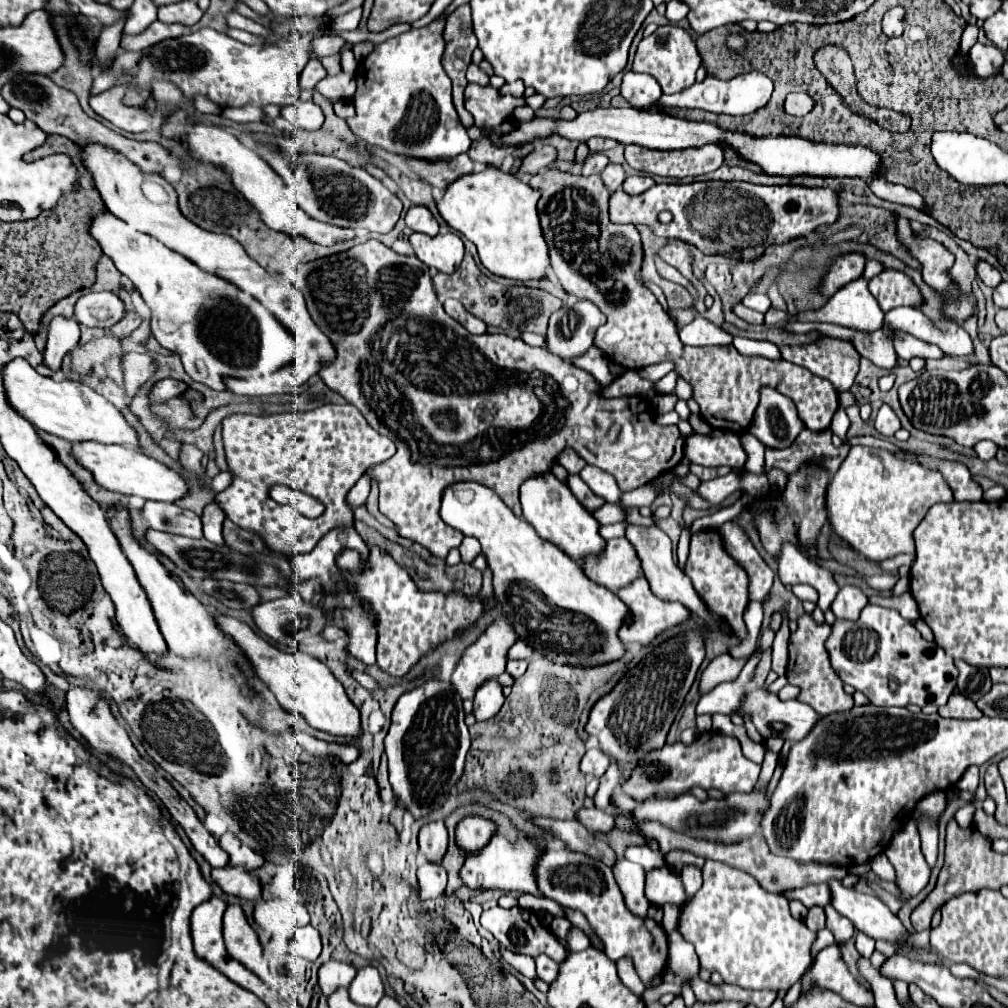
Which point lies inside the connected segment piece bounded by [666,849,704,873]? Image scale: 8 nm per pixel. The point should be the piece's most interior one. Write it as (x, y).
(676, 859)

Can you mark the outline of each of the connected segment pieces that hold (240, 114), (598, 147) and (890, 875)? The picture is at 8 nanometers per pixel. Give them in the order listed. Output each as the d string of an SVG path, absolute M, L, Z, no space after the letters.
M234 107L234 109L224 109L220 113L222 119L234 121L234 123L252 123L252 121L264 121L264 113L258 107Z
M592 137L592 139L588 141L590 151L606 151L606 149L616 147L616 145L618 145L616 141L612 141L612 139L604 139L604 137Z
M884 853L878 854L870 861L871 870L881 879L895 881L896 874Z

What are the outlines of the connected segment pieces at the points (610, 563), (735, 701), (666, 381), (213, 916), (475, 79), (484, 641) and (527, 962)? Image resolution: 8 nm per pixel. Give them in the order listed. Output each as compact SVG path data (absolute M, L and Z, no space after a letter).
M626 537L610 539L606 543L606 551L602 555L588 557L582 567L592 581L608 587L610 591L618 591L642 577L640 559Z
M752 657L744 665L744 669L740 671L736 681L720 683L712 691L702 695L698 705L696 705L696 715L712 715L712 713L726 713L726 715L730 715L732 711L736 711L736 707L740 705L740 699L744 697L746 683L750 683L752 677L754 677L756 663L758 663L758 657Z
M671 371L665 375L662 379L655 382L654 391L656 393L670 393L673 392L676 386L678 374L675 371Z
M210 897L208 901L200 903L194 911L192 911L192 917L190 917L190 935L192 935L192 943L194 943L194 951L200 959L204 959L206 963L210 963L214 969L218 969L220 973L224 973L228 979L232 979L234 983L238 983L240 987L252 991L256 997L260 997L266 1005L274 999L274 993L270 991L270 987L266 983L262 983L260 979L256 979L256 975L252 975L252 971L248 971L244 965L232 961L226 953L226 947L224 947L224 941L222 941L222 915L224 915L224 909L226 909L226 903L218 897Z
M470 65L468 67L468 71L466 71L466 79L470 81L470 83L478 83L478 85L488 85L488 75L484 73L484 71L480 71L480 67L478 65Z
M502 617L498 619L494 625L488 627L488 631L470 647L466 647L466 651L462 653L452 677L450 677L450 683L452 687L456 689L456 693L462 697L462 699L474 699L474 693L476 689L486 683L488 679L492 677L498 677L500 673L504 673L504 665L506 665L506 653L508 653L508 647L512 647L512 643L516 641L516 633L512 631L510 623Z
M502 949L502 957L522 975L534 979L536 977L536 967L534 967L534 959L528 957L528 955L518 955L518 953L512 953L508 949Z

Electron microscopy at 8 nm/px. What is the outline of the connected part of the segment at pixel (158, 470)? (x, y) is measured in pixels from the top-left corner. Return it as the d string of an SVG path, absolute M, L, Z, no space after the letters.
M82 441L82 443L72 443L70 455L76 459L78 465L82 465L84 469L88 469L92 473L94 481L100 487L104 487L108 491L172 503L176 499L180 499L182 495L186 495L186 489L188 489L186 481L178 473L174 473L166 465L162 465L134 449L126 449L120 445L104 445L104 443L96 443L96 441Z

